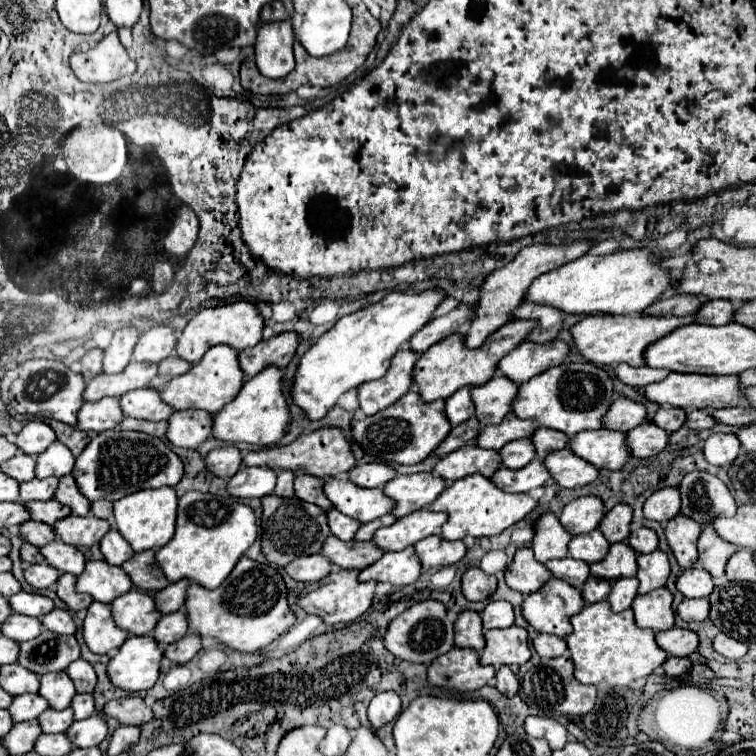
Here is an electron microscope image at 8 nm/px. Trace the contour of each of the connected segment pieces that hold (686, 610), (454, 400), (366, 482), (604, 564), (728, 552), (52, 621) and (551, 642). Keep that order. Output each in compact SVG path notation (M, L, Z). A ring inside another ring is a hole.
M683 599L677 613L685 621L705 621L709 615L709 599Z
M465 387L457 391L457 395L451 395L445 399L445 415L451 427L457 427L473 417L473 401L471 401L471 387Z
M365 463L365 465L357 465L357 467L353 467L353 471L349 471L349 481L359 487L367 487L367 489L383 487L393 477L395 477L395 471L385 463Z
M613 543L609 547L607 557L591 565L591 575L605 577L607 581L613 581L617 577L635 577L635 573L637 573L635 551L625 543Z
M711 525L703 529L703 533L699 535L697 547L699 547L699 565L707 569L713 575L713 579L725 575L725 563L735 551L739 551L737 545L721 539Z
M65 609L49 611L49 615L41 617L41 623L43 623L45 629L59 633L59 635L73 635L75 633L75 623Z
M539 633L533 639L533 647L541 657L559 657L559 655L565 655L567 651L565 639L557 635L547 635L547 633Z

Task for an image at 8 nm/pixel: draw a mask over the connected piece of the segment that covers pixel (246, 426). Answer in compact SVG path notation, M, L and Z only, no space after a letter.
M267 367L253 379L247 379L237 393L237 397L227 403L217 415L213 415L213 437L231 445L249 443L259 447L271 447L279 443L285 435L285 427L289 425L289 409L285 405L285 397L281 391L283 371L277 367Z

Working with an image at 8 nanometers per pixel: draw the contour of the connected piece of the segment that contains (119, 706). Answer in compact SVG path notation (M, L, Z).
M127 695L105 703L103 715L117 719L121 725L135 725L135 727L141 727L143 723L153 719L151 707L147 707L139 695Z

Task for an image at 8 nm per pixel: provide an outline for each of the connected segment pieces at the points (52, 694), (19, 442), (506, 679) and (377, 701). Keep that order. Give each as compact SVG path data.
M59 671L53 675L41 675L39 683L41 683L39 695L43 699L47 699L51 709L69 707L73 695L75 695L75 687L73 687L73 681L69 679L69 675L65 671Z
M33 419L33 421L29 421L29 423L21 429L21 433L19 433L17 439L15 439L15 445L17 445L23 453L27 453L27 455L39 455L39 453L43 453L53 441L55 441L53 429L51 429L49 425L45 425L43 421Z
M501 667L497 673L495 673L495 679L497 679L497 689L507 695L507 697L513 697L517 691L519 691L519 679L517 675L509 669L509 667Z
M383 691L371 699L367 717L369 717L373 729L379 729L379 727L395 721L399 711L401 711L399 695L395 691Z

